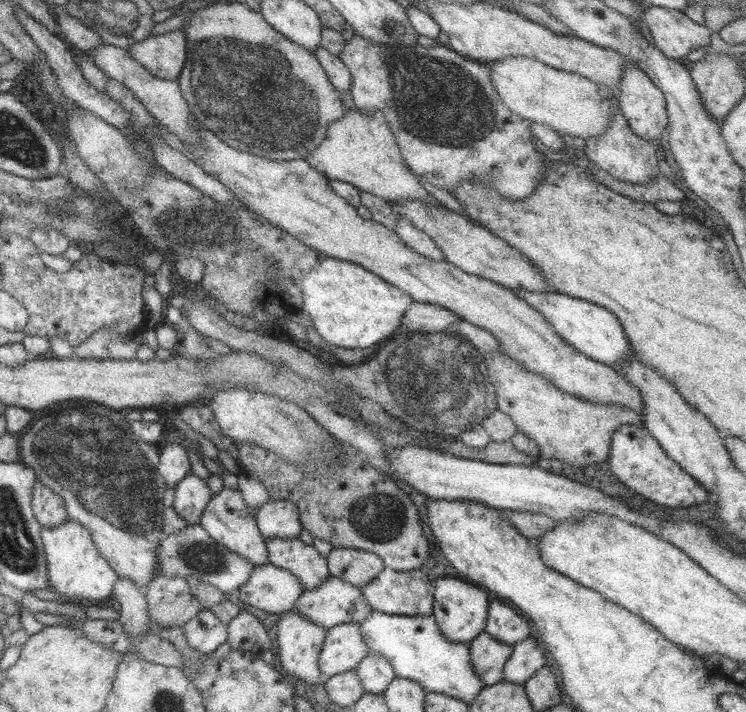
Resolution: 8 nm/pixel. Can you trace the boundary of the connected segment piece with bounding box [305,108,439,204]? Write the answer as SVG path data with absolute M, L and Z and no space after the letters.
M359 109L346 110L342 118L328 124L326 140L316 146L305 160L326 178L348 182L361 191L375 194L389 203L418 200L439 204L414 177L414 172L408 169L409 166L396 143L396 137L380 109L370 114L364 114Z

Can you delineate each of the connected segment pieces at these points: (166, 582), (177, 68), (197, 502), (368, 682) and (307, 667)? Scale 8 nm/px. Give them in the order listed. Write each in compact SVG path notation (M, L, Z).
M157 575L146 585L145 595L150 618L164 627L183 626L204 609L184 577Z
M178 29L158 36L150 35L140 42L134 42L127 50L130 57L148 69L153 76L163 80L178 81L186 62L186 33Z
M191 472L176 484L173 507L188 524L198 524L212 496L207 481Z
M371 651L354 671L358 674L365 692L372 694L383 694L390 682L397 677L390 660Z
M295 608L283 613L277 624L278 656L282 662L282 668L287 674L306 682L306 684L318 684L321 670L319 669L319 656L325 641L327 629L310 622L306 616L302 616Z

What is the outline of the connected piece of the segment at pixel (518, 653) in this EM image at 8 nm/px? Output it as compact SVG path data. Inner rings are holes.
M532 636L517 642L512 655L504 665L504 680L514 684L524 684L537 670L546 664L546 656L542 646Z

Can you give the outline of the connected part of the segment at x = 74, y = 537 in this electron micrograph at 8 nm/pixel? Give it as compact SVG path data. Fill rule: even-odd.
M68 519L60 526L42 527L41 537L45 544L48 584L52 591L71 601L81 600L82 605L105 604L110 601L114 583L118 581L119 576L96 548L92 534L86 526Z

